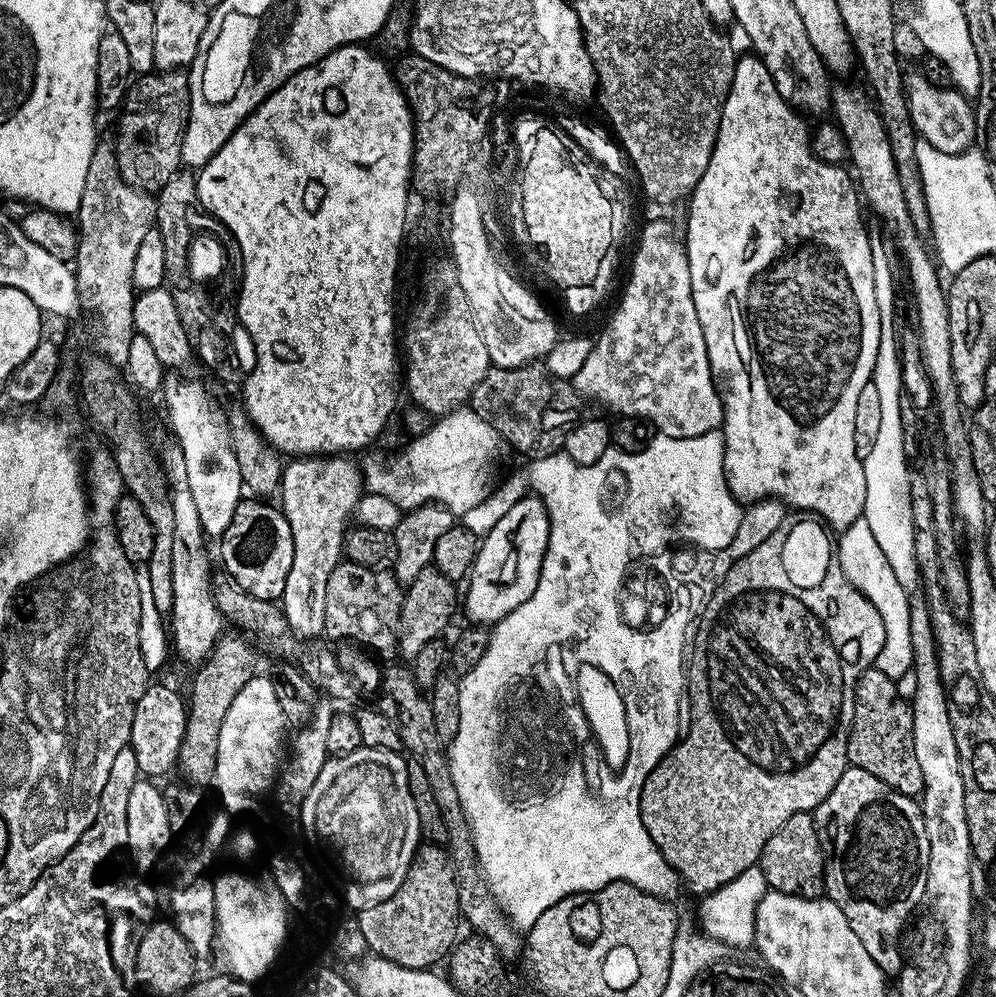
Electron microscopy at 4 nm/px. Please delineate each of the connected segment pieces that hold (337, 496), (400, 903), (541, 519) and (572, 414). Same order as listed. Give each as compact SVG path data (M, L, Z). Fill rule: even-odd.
M344 454L298 456L289 459L280 474L278 504L286 522L290 522L290 534L294 534L294 562L290 562L282 607L289 626L301 638L316 638L323 633L326 582L330 582L334 566L342 562L344 537L365 491L361 465L352 460Z
M421 843L420 847L416 849L412 865L402 882L402 886L398 886L398 890L390 898L386 898L369 908L359 909L358 919L365 945L375 955L386 958L398 966L425 970L436 966L440 959L443 961L457 943L456 927L462 924L460 887L456 885L456 871L452 869L448 852L439 844Z
M535 494L523 496L495 526L487 529L480 541L480 549L472 570L467 577L468 597L463 597L462 604L468 607L468 616L473 625L495 626L504 620L506 614L518 610L538 586L546 546L550 538L550 518L546 506Z
M533 362L517 368L489 367L482 382L474 386L470 407L478 414L478 418L490 422L490 426L498 430L501 441L508 443L509 440L522 455L528 456L527 459L533 461L546 458L563 449L566 434L570 434L570 430L574 430L574 426L580 423L585 415L586 401L572 384L571 379L550 374L550 370L543 363Z

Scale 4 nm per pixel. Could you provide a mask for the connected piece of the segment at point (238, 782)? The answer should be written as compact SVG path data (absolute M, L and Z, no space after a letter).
M263 674L253 676L246 686L242 686L242 690L238 690L238 698L234 698L226 718L222 718L222 730L218 730L214 788L220 791L224 812L252 812L259 806L260 799L273 791L282 768L282 753L286 748L284 731L286 725L282 706L278 706L271 679Z

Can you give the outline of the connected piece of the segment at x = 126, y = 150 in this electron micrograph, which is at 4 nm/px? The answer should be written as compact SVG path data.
M156 70L141 75L129 87L118 112L120 125L114 135L118 170L126 183L156 194L170 182L174 173L181 171L182 138L188 125L189 110L187 71Z

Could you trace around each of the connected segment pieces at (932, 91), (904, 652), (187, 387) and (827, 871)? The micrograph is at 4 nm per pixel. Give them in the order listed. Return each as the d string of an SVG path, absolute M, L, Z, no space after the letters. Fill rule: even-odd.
M911 70L904 74L904 93L908 96L908 109L919 139L930 142L946 154L969 151L976 144L976 110L973 101L955 88L939 88L924 77L923 71Z
M863 518L854 521L851 526L843 529L838 536L838 555L840 565L846 578L855 588L863 593L871 604L882 614L882 622L886 626L886 642L882 642L882 650L878 654L874 667L882 670L893 678L899 678L913 667L912 648L910 642L910 594L902 590L902 582L898 582L897 575L890 568L886 554L882 554L870 522Z
M168 374L165 378L164 404L168 407L168 420L176 435L175 443L185 455L187 481L194 494L195 507L205 537L223 537L226 526L230 526L230 518L234 518L234 510L242 499L240 467L238 458L234 458L225 409L216 408L206 385L199 384L196 380L183 380L180 374Z
M849 766L845 768L842 778L838 778L838 786L834 786L828 797L814 809L814 819L817 825L822 826L826 837L828 853L824 866L824 892L827 899L835 902L842 914L846 914L850 930L858 934L858 942L866 946L866 954L874 958L876 965L886 974L899 973L904 966L902 933L929 891L927 863L930 847L921 805L913 797L886 786L874 778L874 774Z

